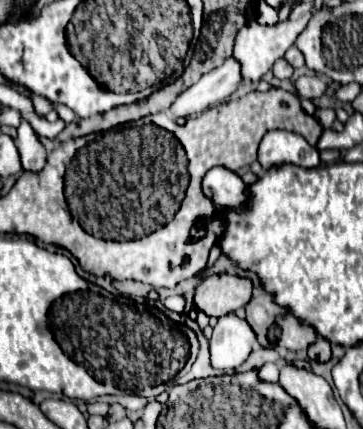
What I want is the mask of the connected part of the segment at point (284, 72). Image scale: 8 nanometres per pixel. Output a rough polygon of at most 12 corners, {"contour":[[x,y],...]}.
{"contour":[[278,60],[272,68],[276,78],[292,78],[294,68],[288,60]]}

